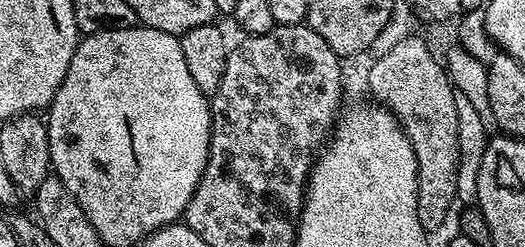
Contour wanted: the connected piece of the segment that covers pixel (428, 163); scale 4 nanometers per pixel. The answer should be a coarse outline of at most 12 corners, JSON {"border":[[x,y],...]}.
{"border":[[419,35],[368,69],[414,147],[418,219],[457,204],[455,89]]}

